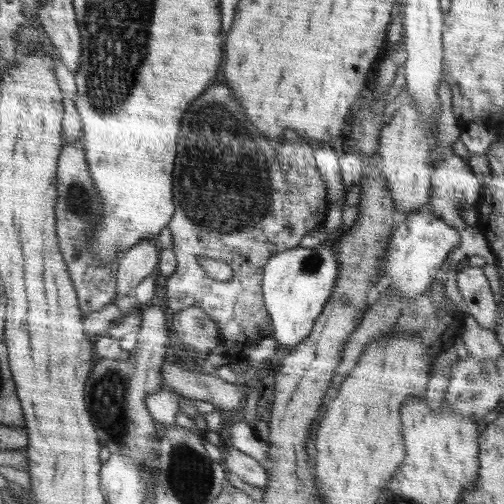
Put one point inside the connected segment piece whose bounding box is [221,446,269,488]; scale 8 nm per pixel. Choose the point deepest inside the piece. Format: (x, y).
(248, 469)

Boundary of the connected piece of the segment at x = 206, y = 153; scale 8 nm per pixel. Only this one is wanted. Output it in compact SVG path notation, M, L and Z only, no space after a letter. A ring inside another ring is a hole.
M220 82L212 84L184 112L174 164L175 211L167 227L172 231L171 250L177 258L177 267L170 276L161 280L166 288L166 305L174 314L191 306L199 306L205 310L218 327L221 334L220 345L226 347L230 362L248 361L246 350L254 342L264 338L261 336L262 329L270 324L261 288L263 268L271 256L298 246L310 231L325 225L329 204L324 182L320 182L320 174L316 170L306 170L306 154L300 154L300 138L296 138L294 132L284 132L280 150L270 148L264 134L256 132L254 124L250 124L248 116L244 116L244 110L232 96L230 88ZM200 258L223 260L233 270L232 278L226 282L206 279L206 274L199 265Z

